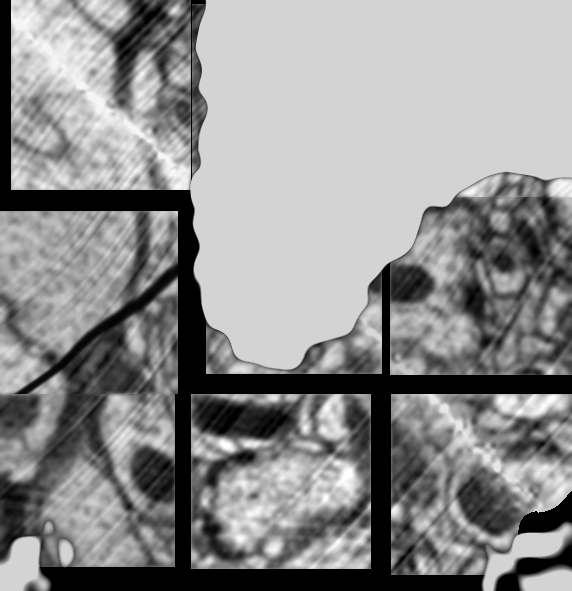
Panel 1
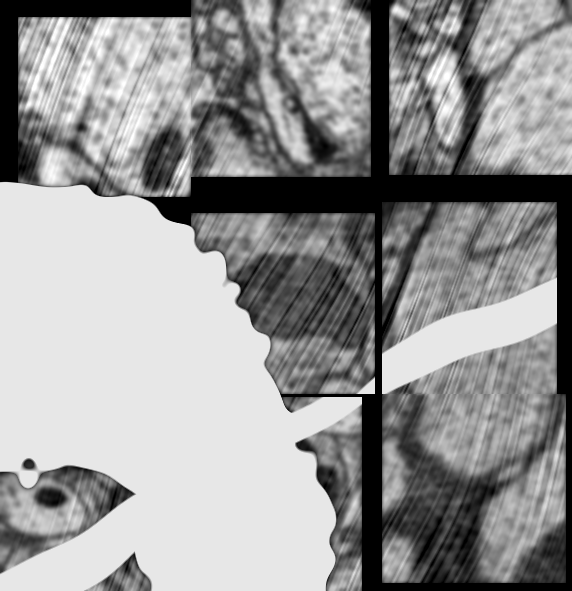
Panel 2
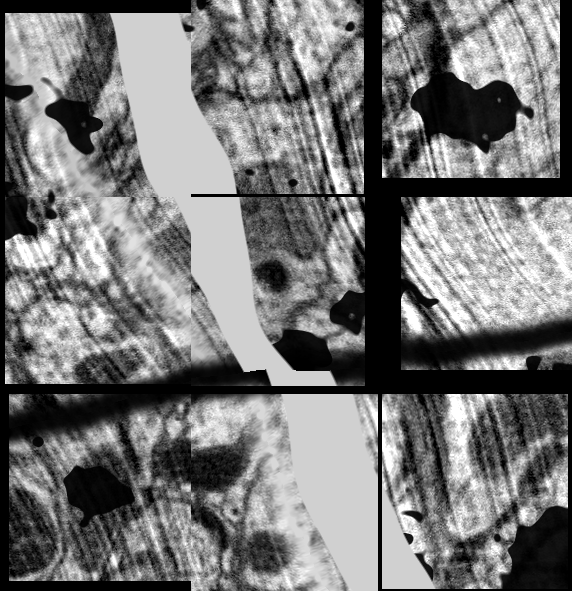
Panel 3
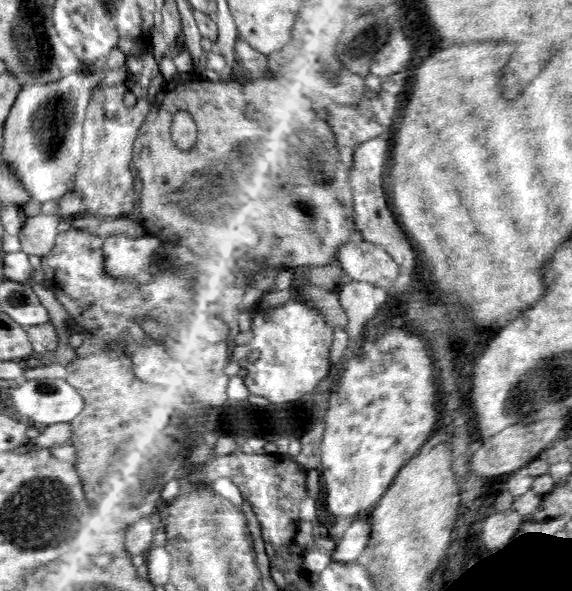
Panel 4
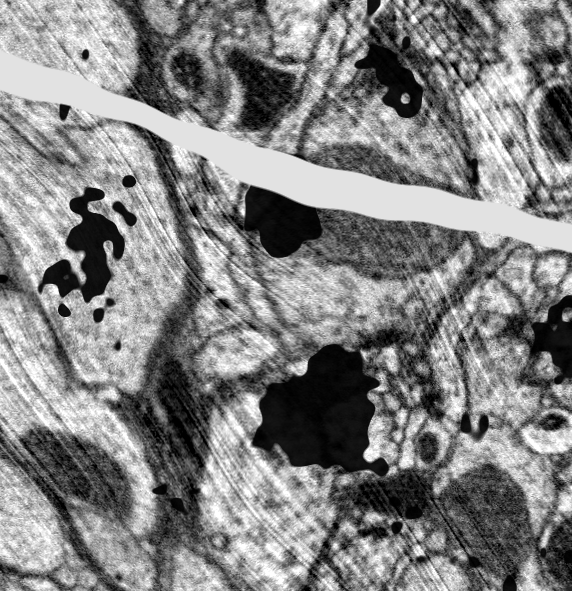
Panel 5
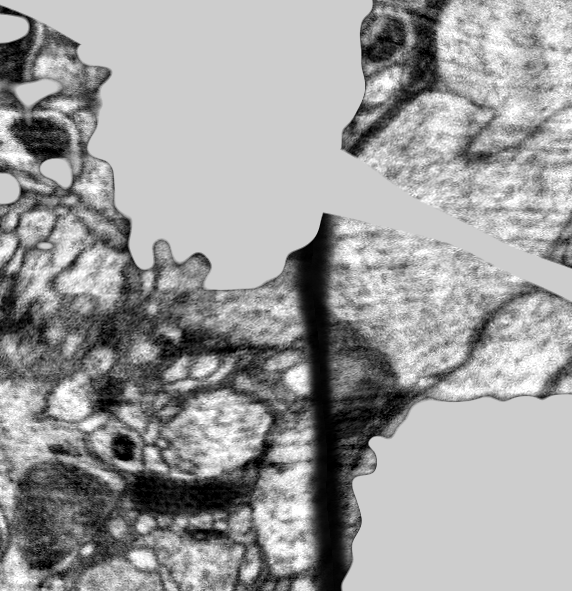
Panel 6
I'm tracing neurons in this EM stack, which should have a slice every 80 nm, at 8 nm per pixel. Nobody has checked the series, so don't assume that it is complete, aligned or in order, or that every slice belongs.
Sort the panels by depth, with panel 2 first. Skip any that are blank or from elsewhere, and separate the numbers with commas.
2, 1, 3, 4, 6, 5

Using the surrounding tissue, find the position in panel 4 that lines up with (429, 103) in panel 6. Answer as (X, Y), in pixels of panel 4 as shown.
(449, 55)

